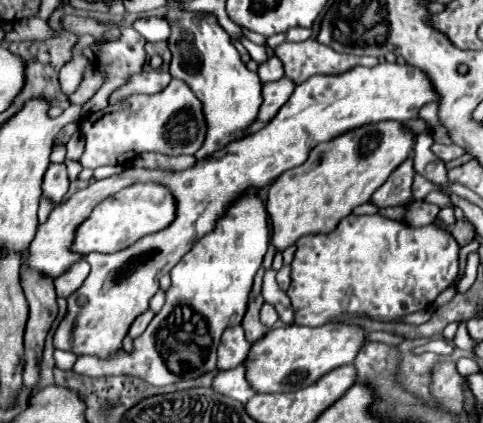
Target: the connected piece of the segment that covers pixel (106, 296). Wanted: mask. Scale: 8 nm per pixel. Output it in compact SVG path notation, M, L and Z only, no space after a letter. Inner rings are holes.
M378 63L376 67L354 67L340 75L314 75L294 89L278 115L260 131L228 143L228 149L208 155L188 169L124 169L122 173L94 181L86 189L76 191L68 201L60 203L50 213L48 221L38 227L36 237L30 243L28 263L32 269L52 279L60 275L54 281L60 297L68 297L72 293L68 297L68 311L54 333L54 347L76 355L104 357L114 353L122 347L122 339L132 321L148 309L148 301L158 291L158 281L164 273L164 267L168 263L174 267L182 255L186 255L188 249L200 237L204 237L204 233L212 231L216 219L246 187L268 187L270 181L274 181L280 173L302 165L312 147L332 141L352 129L388 119L406 121L418 117L418 109L434 99L438 99L438 95L428 77L412 65ZM134 183L158 183L166 187L176 201L174 221L166 229L142 237L120 253L90 253L88 261L72 253L68 247L72 243L76 225L80 225L106 197Z

